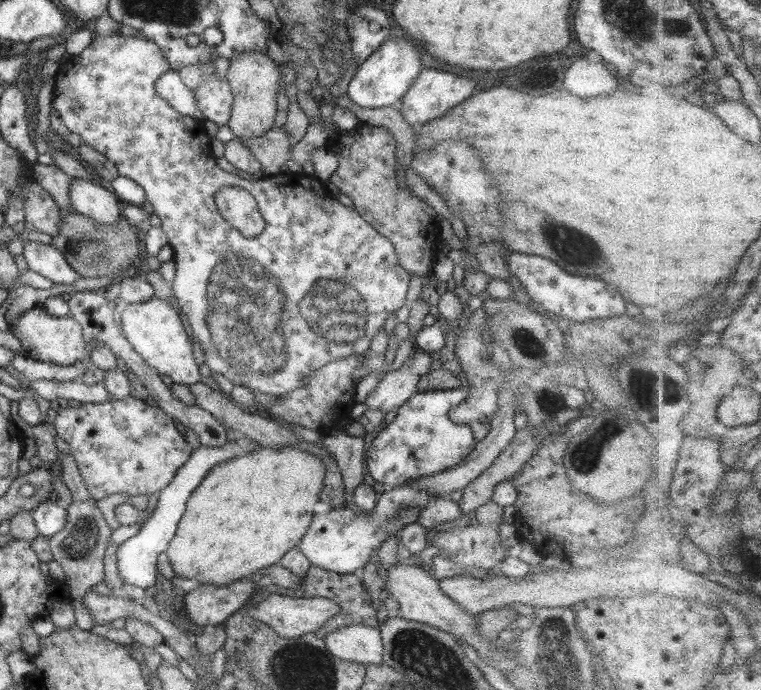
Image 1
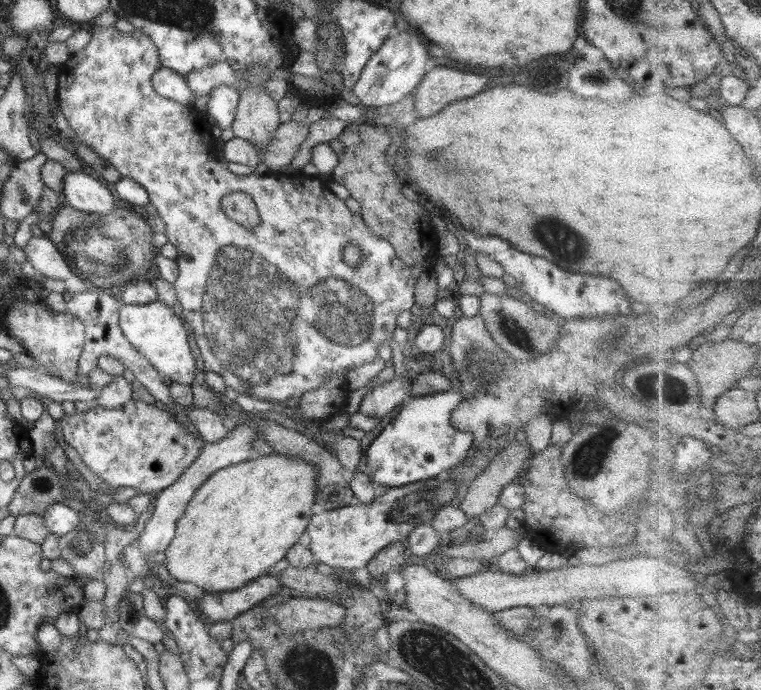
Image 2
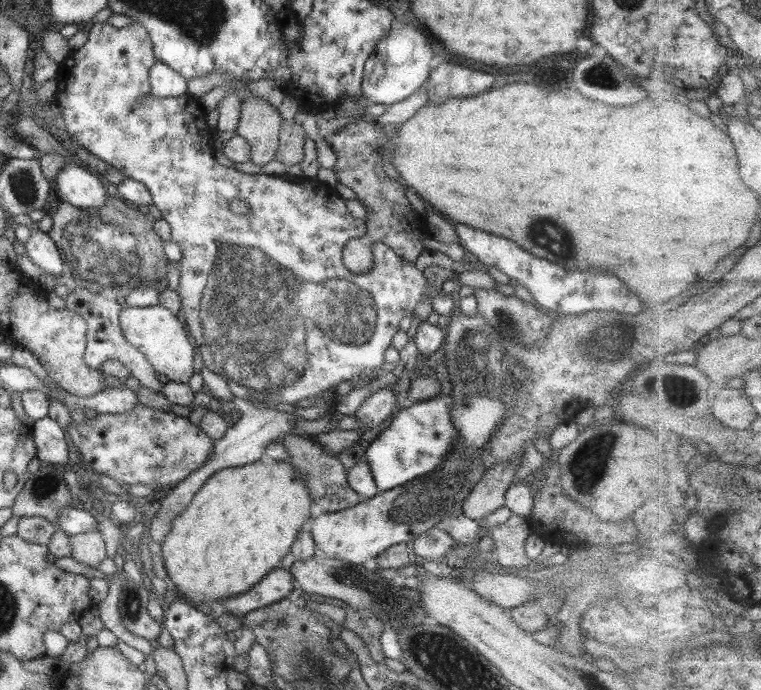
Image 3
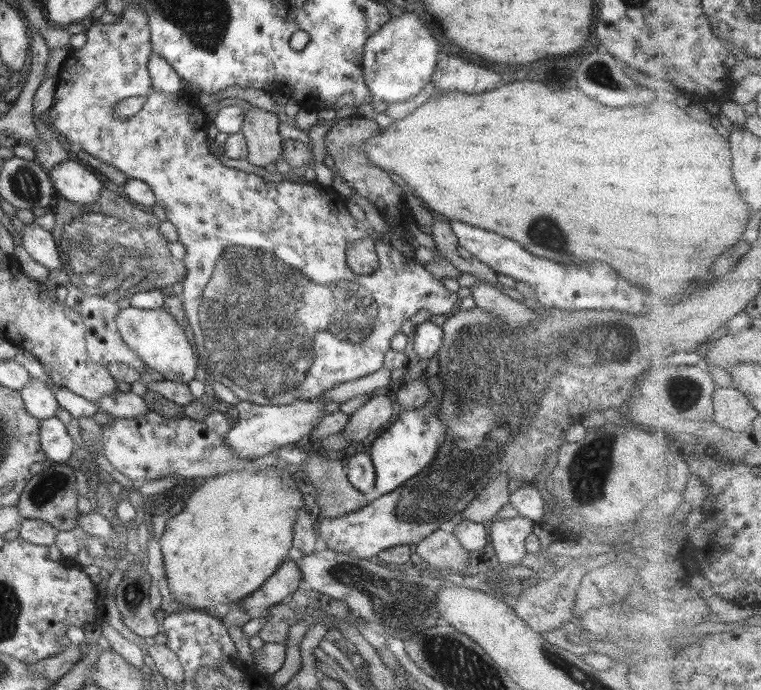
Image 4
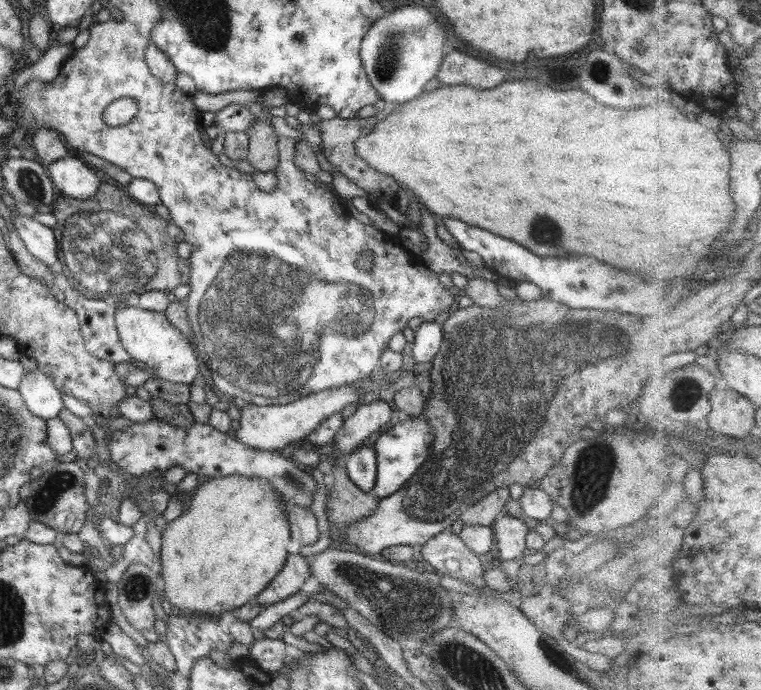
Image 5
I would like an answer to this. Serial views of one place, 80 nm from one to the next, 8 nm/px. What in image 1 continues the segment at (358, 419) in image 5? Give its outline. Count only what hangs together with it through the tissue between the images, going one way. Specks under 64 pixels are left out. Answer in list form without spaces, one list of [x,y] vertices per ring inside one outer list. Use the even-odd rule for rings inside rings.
[[[414,349],[399,369],[380,374],[379,382],[362,404],[383,413],[401,407],[415,393],[419,377],[430,369],[430,362],[429,354]]]

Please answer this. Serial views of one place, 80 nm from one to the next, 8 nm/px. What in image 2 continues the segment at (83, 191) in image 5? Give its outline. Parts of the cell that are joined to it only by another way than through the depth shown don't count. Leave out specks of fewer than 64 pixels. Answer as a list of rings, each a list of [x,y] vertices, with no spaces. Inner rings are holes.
[[[69,172],[63,176],[61,201],[75,210],[93,213],[100,219],[113,207],[113,196],[101,182],[81,172]]]

